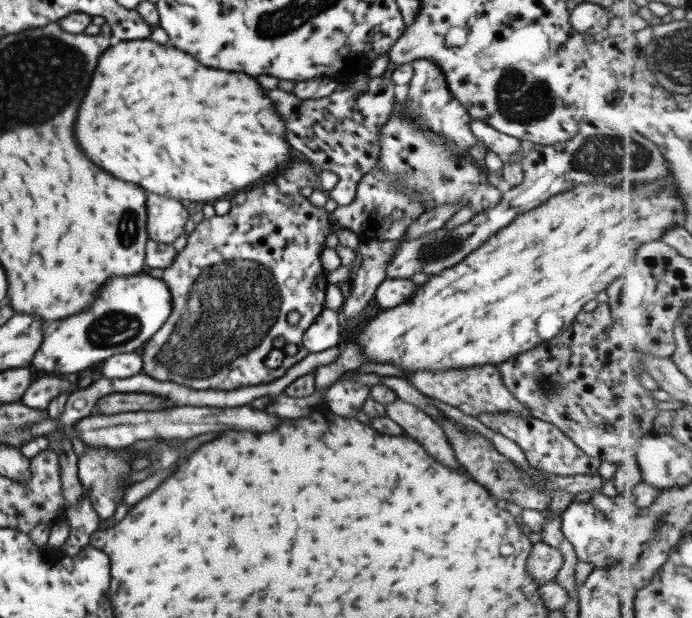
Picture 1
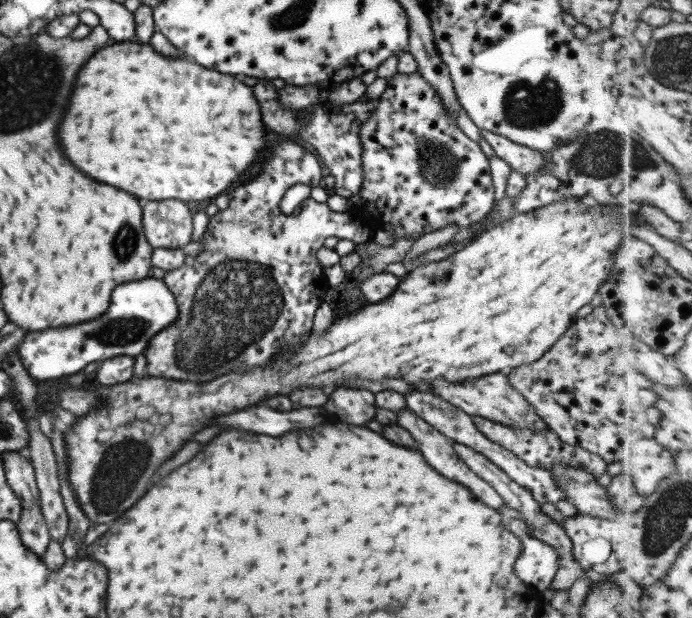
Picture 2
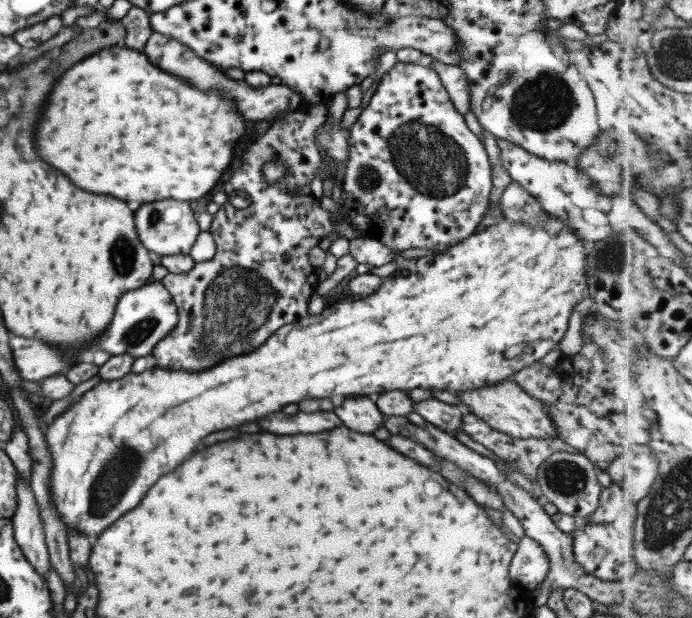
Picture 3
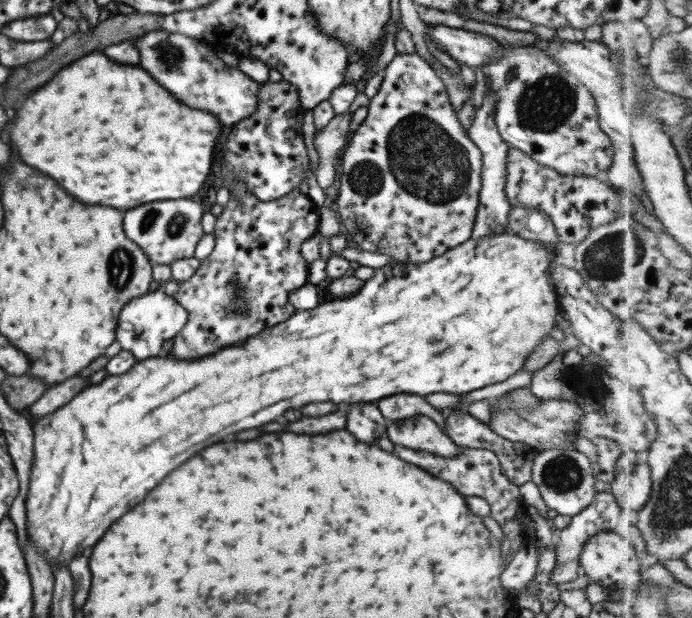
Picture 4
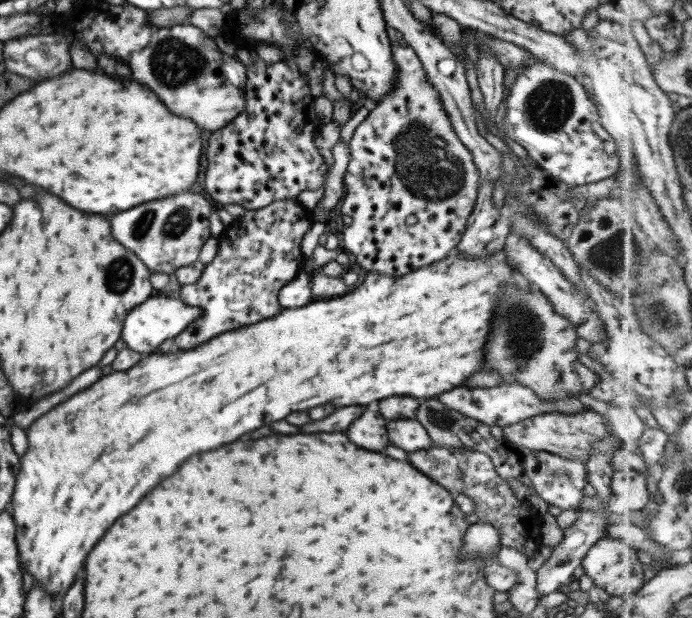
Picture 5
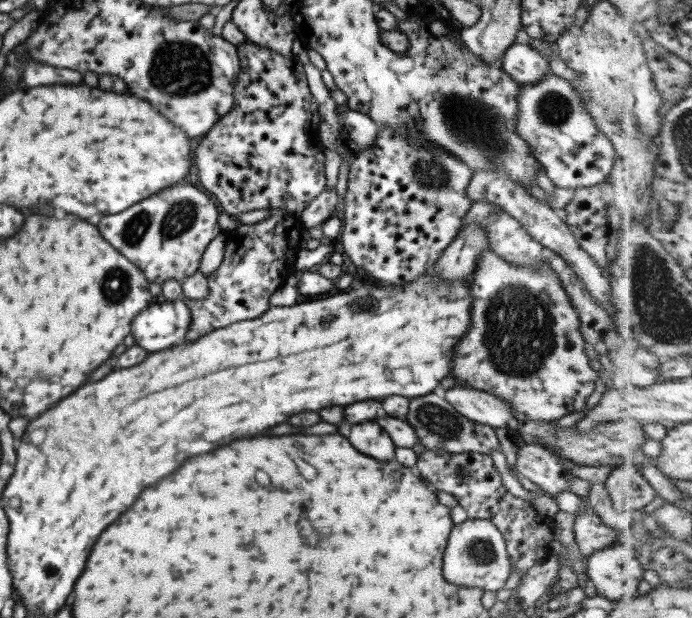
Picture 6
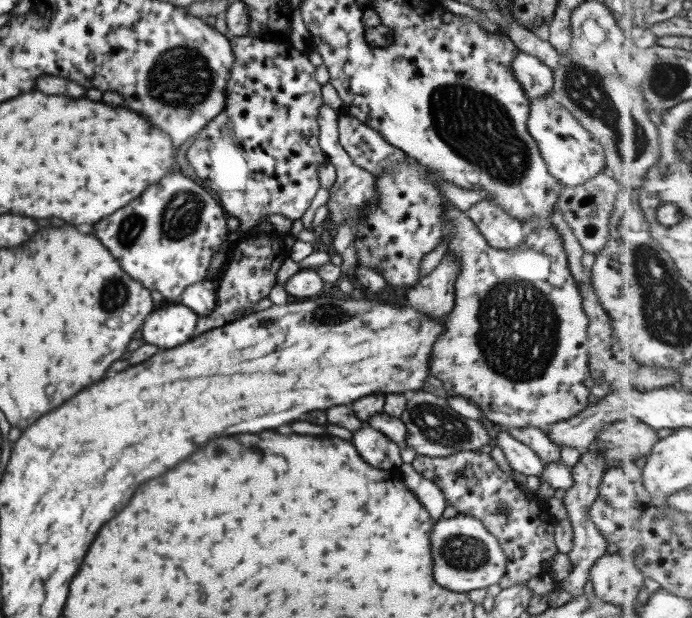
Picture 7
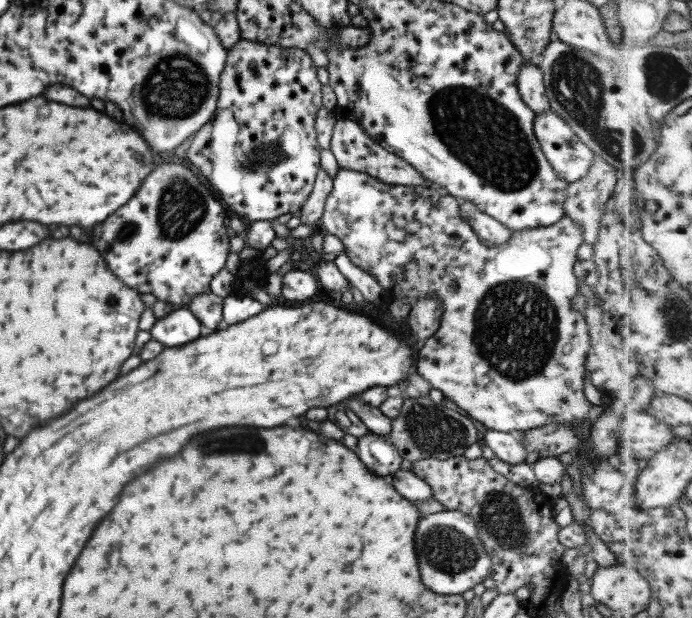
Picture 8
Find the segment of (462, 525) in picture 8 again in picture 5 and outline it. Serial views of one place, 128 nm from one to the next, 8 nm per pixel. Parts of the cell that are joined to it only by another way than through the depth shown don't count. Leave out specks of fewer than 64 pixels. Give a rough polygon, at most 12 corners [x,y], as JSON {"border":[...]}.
{"border":[[470,524],[462,558],[485,554],[484,575],[498,592],[518,582],[518,573],[498,560],[500,534],[492,524]]}

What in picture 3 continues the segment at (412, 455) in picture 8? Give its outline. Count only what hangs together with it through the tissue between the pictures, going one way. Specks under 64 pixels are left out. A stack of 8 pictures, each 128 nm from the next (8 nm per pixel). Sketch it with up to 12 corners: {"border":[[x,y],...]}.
{"border":[[464,413],[462,432],[536,478],[550,454],[579,453],[558,436],[519,439]]}

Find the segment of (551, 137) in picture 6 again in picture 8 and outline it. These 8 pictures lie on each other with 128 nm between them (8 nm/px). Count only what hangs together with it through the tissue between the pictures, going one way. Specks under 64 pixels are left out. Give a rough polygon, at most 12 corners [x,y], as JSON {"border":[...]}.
{"border":[[552,108],[535,114],[546,160],[572,183],[596,157]]}

